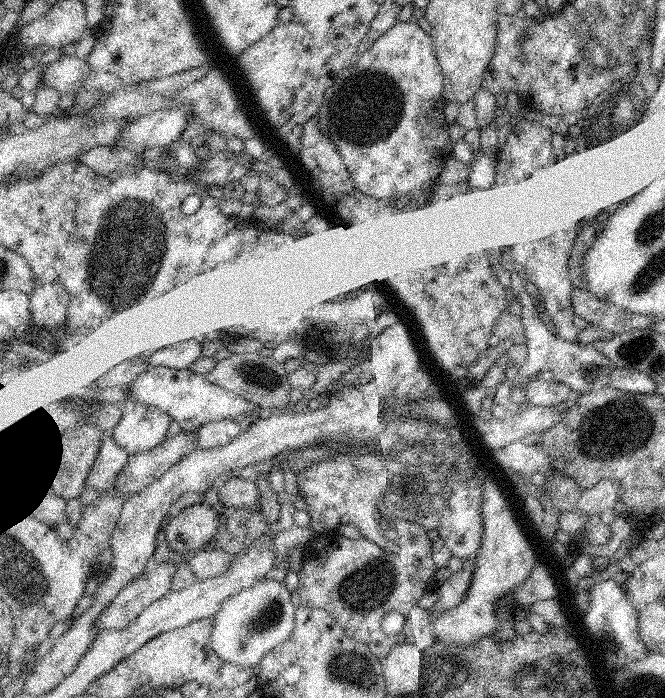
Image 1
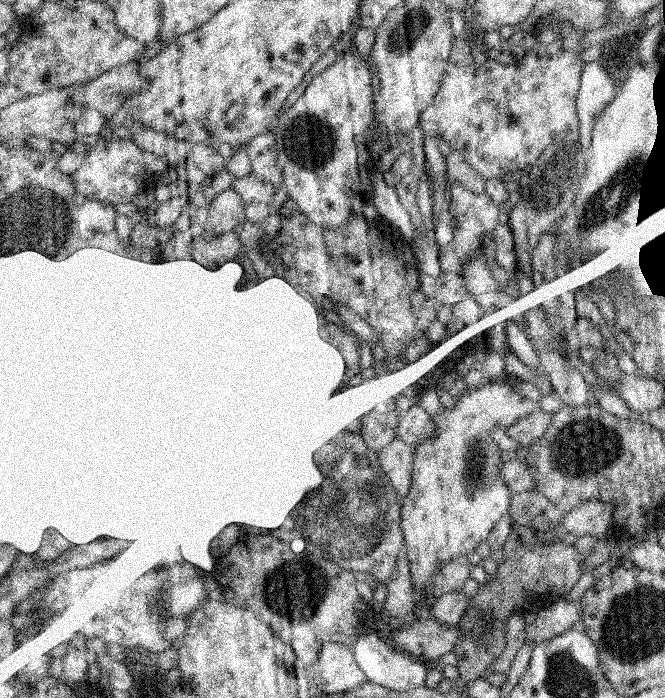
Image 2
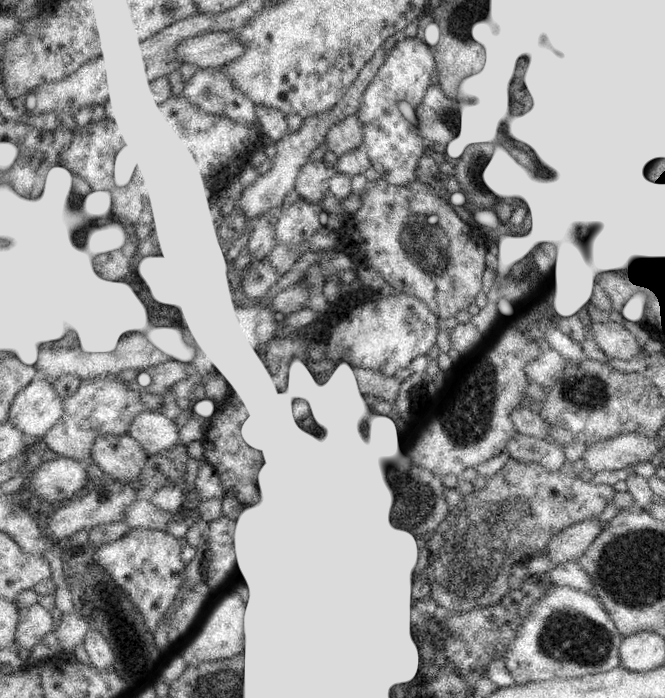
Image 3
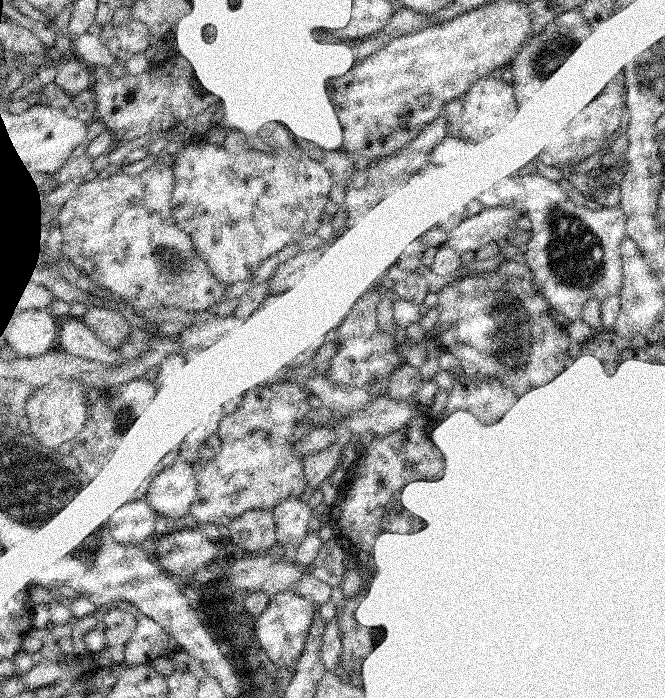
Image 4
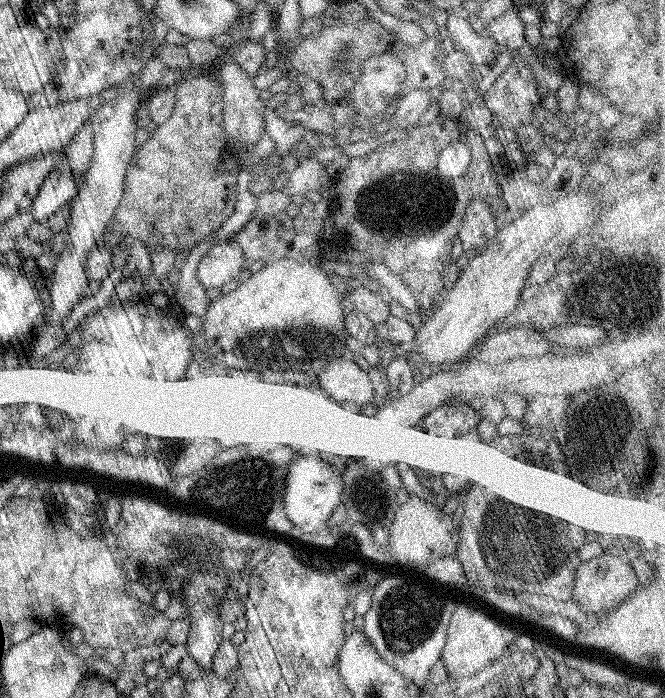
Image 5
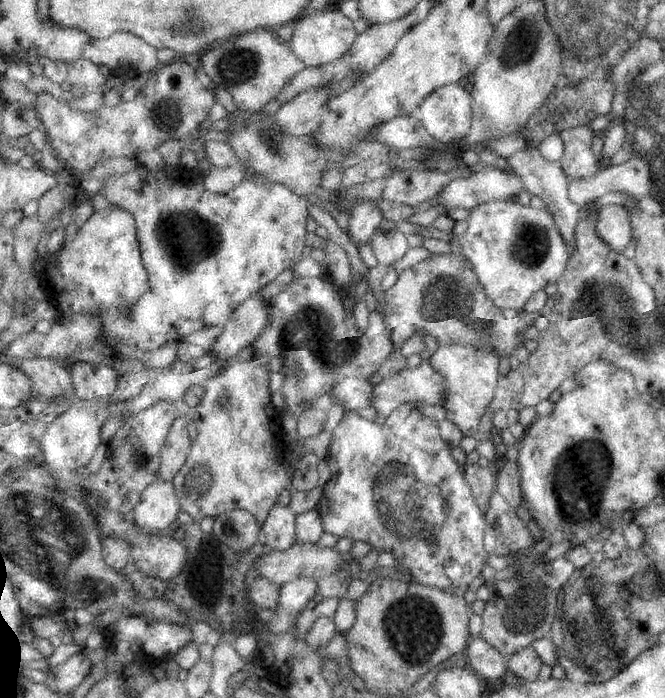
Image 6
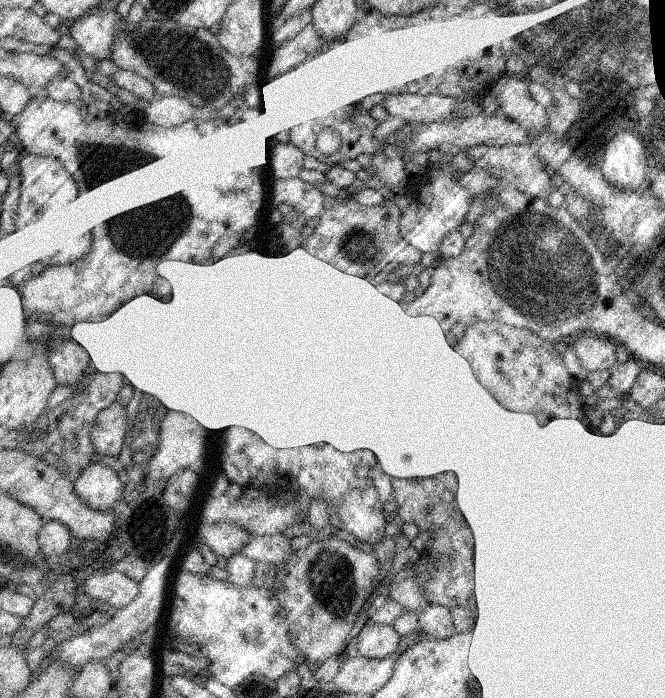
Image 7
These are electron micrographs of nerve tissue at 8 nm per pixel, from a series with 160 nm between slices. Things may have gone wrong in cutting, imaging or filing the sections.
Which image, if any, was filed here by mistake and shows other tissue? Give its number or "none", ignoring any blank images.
5

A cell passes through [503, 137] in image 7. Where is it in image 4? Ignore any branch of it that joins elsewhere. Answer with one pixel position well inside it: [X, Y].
[492, 224]

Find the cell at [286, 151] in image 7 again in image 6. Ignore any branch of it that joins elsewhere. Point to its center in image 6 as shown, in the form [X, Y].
[366, 219]

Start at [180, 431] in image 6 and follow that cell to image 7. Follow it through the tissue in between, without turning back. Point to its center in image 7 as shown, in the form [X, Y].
[110, 429]

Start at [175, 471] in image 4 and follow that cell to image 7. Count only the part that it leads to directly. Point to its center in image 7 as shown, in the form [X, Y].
[100, 486]

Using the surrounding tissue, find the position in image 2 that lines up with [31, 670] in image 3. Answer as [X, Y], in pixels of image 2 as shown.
[52, 685]

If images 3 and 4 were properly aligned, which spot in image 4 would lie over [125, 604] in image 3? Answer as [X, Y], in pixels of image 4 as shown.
[259, 678]

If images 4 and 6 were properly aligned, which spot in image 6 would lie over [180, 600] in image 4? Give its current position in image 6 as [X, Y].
[177, 603]

